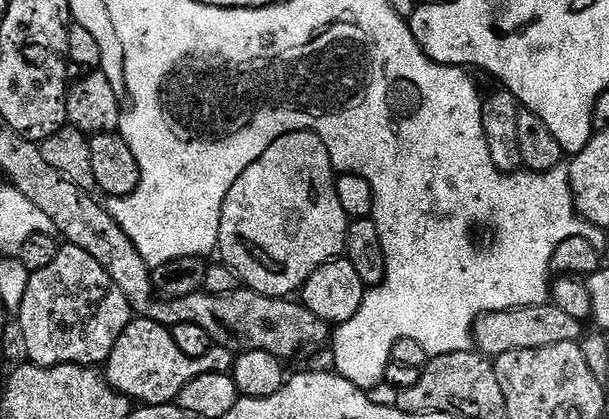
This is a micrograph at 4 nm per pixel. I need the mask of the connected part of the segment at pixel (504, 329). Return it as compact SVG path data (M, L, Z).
M553 304L518 306L480 314L475 319L475 326L471 329L474 349L492 360L499 358L505 352L521 352L533 348L549 348L553 344L579 342L584 334L584 323L573 320L573 316L561 312L561 308Z

